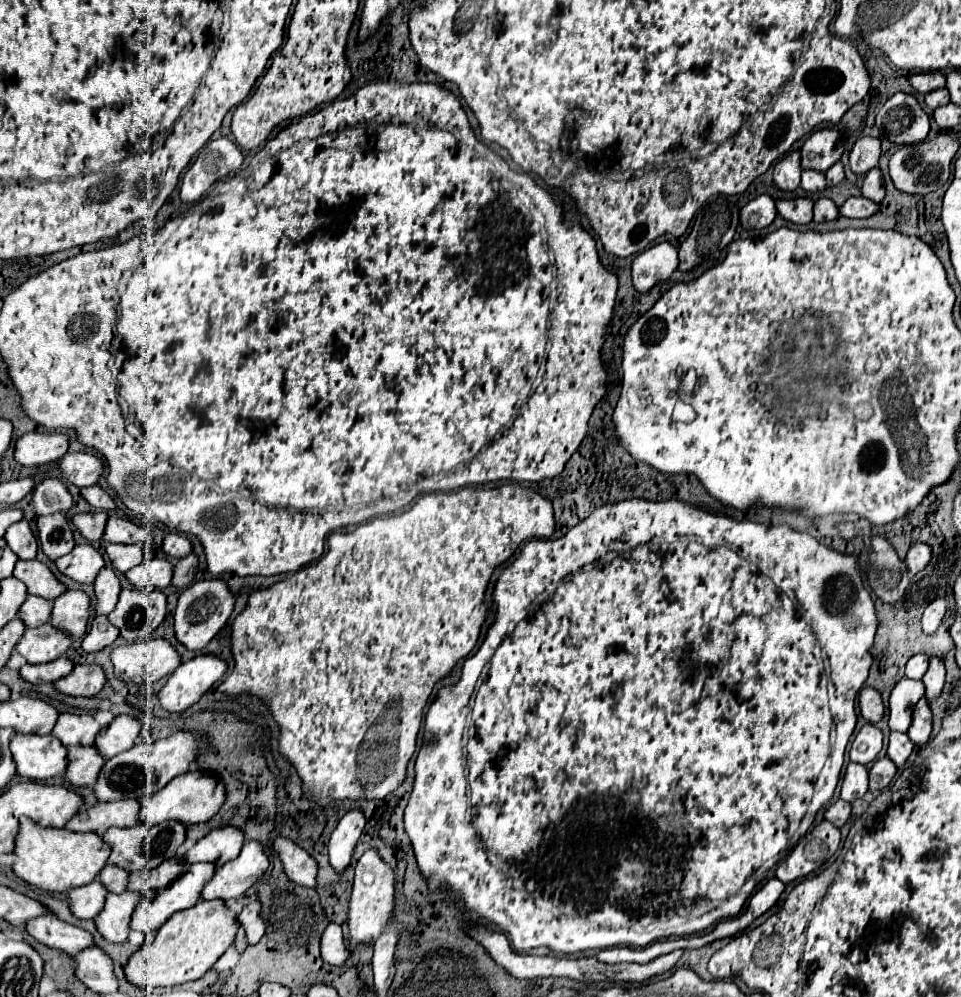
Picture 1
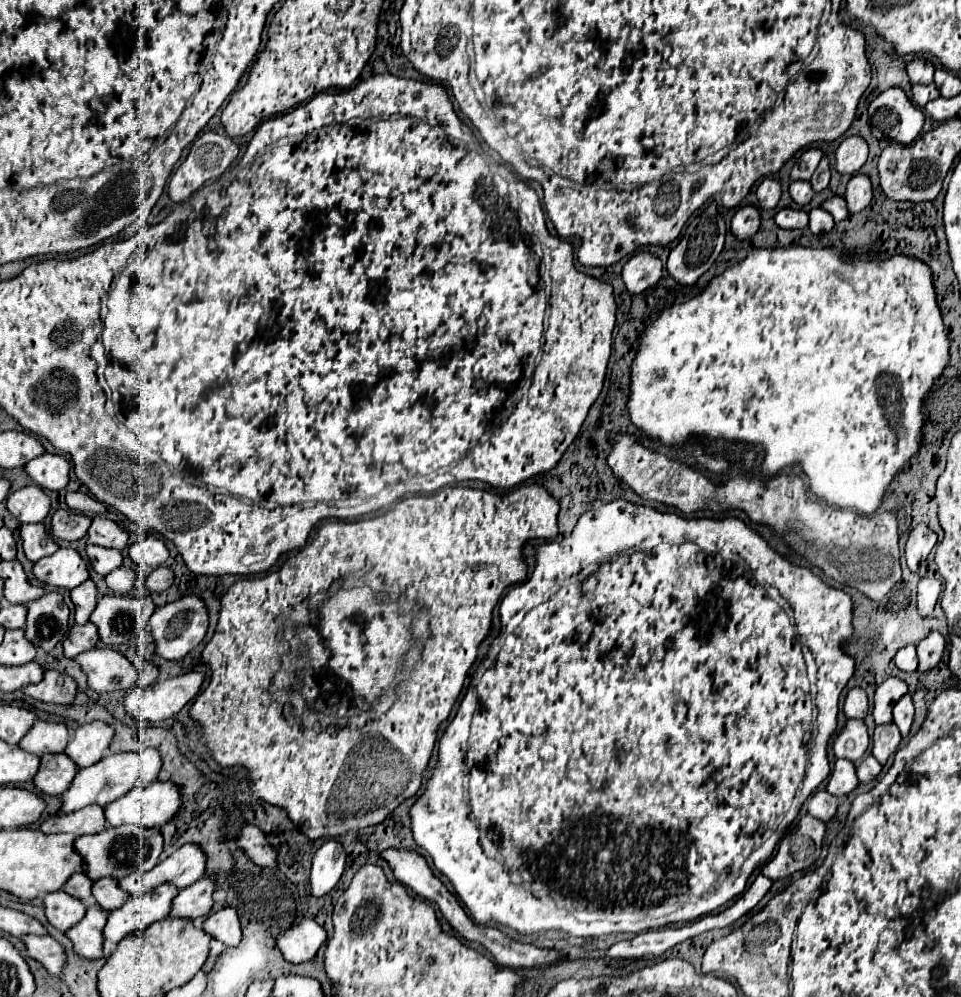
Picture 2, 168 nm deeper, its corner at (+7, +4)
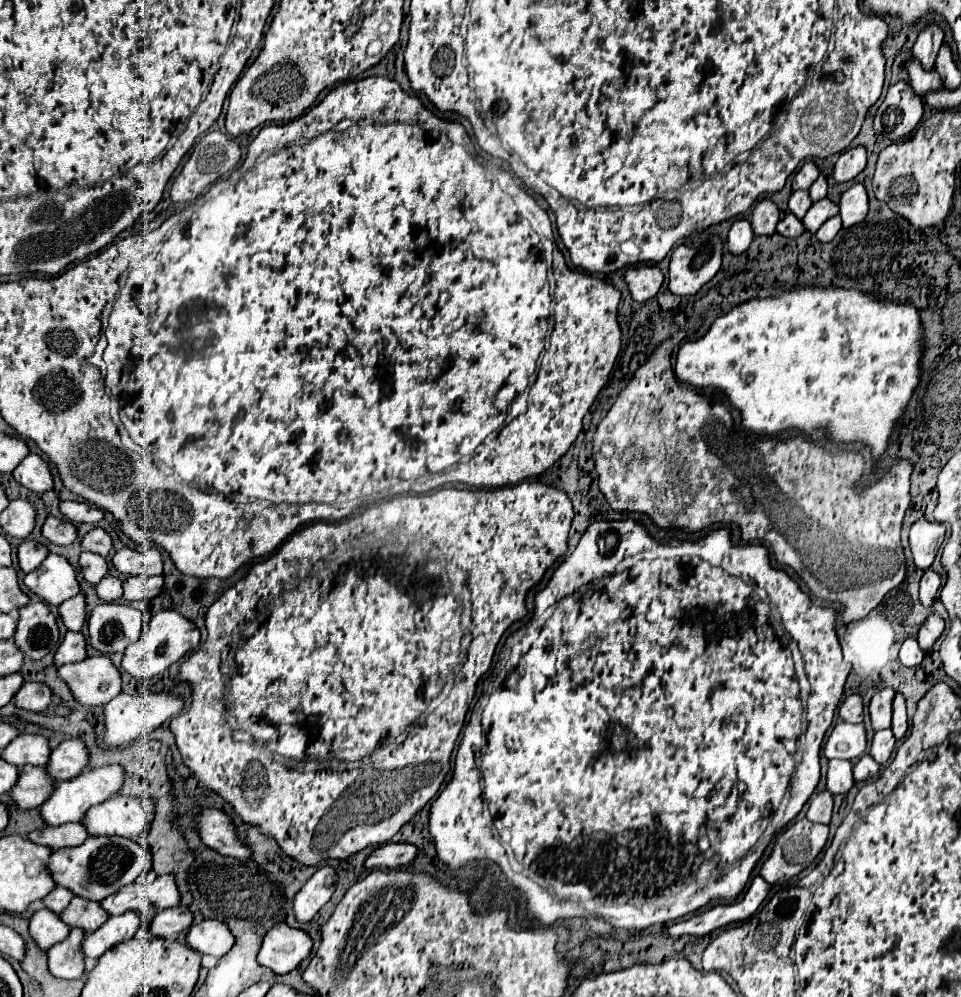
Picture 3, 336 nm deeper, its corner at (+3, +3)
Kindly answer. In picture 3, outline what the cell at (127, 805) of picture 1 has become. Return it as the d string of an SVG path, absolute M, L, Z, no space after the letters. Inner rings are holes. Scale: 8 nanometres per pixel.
M70 822L70 824L60 824L58 828L50 828L50 826L44 826L44 828L38 828L34 832L28 834L30 840L34 840L36 844L44 844L44 846L50 846L52 850L58 850L58 848L66 848L66 846L78 846L82 842L86 842L90 834L86 832L86 826L80 822Z

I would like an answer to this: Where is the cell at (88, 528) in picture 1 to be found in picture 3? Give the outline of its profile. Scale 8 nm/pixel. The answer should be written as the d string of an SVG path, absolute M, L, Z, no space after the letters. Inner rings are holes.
M48 516L44 526L42 526L42 534L54 544L68 546L68 544L72 544L78 538L78 528L74 524L70 524L68 520Z

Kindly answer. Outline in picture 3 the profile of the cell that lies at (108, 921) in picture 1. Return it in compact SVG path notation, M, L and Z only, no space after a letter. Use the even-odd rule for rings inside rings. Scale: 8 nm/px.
M74 928L64 942L54 944L48 950L48 968L56 978L64 980L82 978L84 974L82 952L80 952L82 940L86 940L86 932L78 932L78 928Z

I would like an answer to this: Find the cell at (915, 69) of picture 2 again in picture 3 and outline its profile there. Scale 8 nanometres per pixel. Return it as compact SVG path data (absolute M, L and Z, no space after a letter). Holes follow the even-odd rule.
M928 26L924 32L920 32L912 52L914 52L914 58L922 64L922 68L926 68L926 70L934 68L934 60L942 46L942 38L944 38L944 34L938 26Z

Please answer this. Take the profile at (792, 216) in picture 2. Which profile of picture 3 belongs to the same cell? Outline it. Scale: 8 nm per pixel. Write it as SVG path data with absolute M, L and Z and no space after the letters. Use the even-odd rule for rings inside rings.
M786 214L786 218L778 222L776 230L778 230L782 236L786 236L786 238L798 238L800 234L804 234L804 232L806 232L806 228L804 228L802 220L800 220L800 218L796 218L794 214Z

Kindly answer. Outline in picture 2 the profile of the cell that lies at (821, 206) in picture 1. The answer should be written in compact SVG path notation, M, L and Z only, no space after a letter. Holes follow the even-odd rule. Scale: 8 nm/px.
M820 207L810 209L810 231L814 235L828 233L828 231L832 231L832 227L834 227L834 219L832 219L832 215L828 211L824 211Z

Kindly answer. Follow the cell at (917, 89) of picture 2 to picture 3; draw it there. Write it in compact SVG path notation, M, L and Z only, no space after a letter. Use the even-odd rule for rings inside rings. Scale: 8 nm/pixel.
M914 58L908 62L906 70L910 74L910 84L918 96L924 96L926 92L934 92L934 88L944 88L938 72L936 70L932 70L932 72L922 70L922 66Z

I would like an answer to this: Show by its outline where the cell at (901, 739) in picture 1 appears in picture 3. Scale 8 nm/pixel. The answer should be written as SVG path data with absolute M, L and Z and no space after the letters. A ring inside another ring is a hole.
M878 730L874 734L872 746L870 746L870 756L878 762L878 764L886 764L892 756L892 750L896 746L896 738L890 730Z

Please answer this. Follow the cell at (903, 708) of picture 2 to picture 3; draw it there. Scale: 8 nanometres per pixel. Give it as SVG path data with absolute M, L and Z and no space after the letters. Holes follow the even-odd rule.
M902 694L894 696L894 718L892 718L892 732L894 736L900 740L904 738L906 730L908 730L908 716L906 716L906 700Z

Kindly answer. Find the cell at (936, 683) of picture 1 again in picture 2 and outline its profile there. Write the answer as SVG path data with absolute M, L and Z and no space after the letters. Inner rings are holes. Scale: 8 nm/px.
M930 631L918 645L916 645L916 651L918 651L918 659L920 659L920 665L918 665L918 671L920 673L926 673L930 671L932 667L938 665L942 653L944 653L944 637L938 633L938 631Z

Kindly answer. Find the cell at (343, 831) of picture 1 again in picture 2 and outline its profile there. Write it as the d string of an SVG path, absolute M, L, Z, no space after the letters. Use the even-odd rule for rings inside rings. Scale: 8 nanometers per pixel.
M326 841L312 859L312 873L310 873L310 895L312 897L324 897L330 893L336 883L340 881L340 875L344 871L346 855L336 841Z

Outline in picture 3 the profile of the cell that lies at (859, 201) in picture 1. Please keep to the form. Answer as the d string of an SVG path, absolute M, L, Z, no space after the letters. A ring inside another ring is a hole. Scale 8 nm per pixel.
M822 198L810 206L810 210L802 218L802 222L804 222L806 230L816 232L820 228L820 224L826 222L826 218L832 218L836 214L838 214L838 204L834 204L830 198Z

